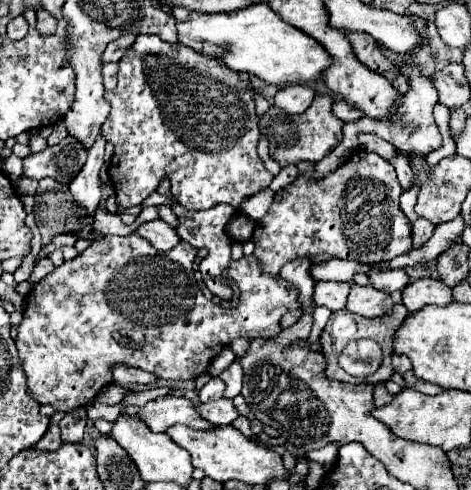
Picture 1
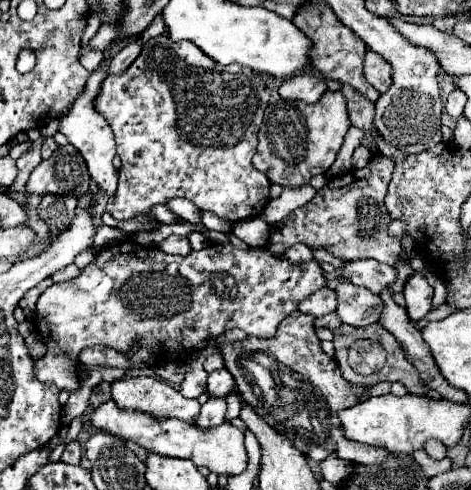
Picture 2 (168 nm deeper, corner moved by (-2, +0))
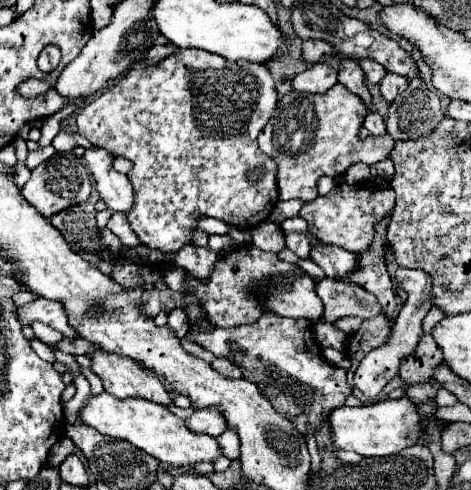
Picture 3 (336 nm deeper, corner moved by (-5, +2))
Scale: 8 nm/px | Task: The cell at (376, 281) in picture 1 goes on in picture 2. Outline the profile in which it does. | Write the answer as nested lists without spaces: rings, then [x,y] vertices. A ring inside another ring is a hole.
[[[355,260],[355,262],[347,262],[343,276],[351,280],[351,284],[365,286],[373,294],[381,294],[397,280],[397,270],[375,260]]]

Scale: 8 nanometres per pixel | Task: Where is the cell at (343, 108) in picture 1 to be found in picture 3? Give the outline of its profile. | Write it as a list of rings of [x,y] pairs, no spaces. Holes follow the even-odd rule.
[[[350,58],[340,60],[338,82],[342,82],[350,92],[358,94],[358,96],[364,100],[366,108],[368,108],[368,110],[372,110],[370,92],[368,92],[368,88],[364,86],[364,72],[362,72],[362,68],[360,68],[360,64],[358,64],[356,60],[350,60]]]

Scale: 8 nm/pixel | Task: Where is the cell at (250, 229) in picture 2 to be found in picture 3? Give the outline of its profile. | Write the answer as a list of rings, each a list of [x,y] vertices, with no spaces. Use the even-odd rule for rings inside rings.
[[[266,220],[252,228],[252,244],[258,244],[262,250],[280,252],[284,250],[284,232],[280,226]]]

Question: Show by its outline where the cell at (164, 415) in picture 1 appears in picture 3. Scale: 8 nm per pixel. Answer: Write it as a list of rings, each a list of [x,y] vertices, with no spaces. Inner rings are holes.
[[[102,348],[88,352],[86,356],[90,356],[92,372],[100,376],[106,392],[118,398],[136,396],[164,406],[172,404],[172,398],[164,384],[154,374],[140,368],[132,358],[110,354]]]

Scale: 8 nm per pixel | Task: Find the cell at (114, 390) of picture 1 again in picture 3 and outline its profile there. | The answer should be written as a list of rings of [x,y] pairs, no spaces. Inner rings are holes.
[[[102,392],[98,396],[90,396],[86,406],[80,412],[80,420],[92,428],[96,428],[100,434],[122,438],[140,450],[148,452],[150,456],[158,458],[162,464],[172,466],[192,466],[196,462],[212,462],[220,456],[220,448],[216,438],[212,436],[198,436],[190,432],[178,416],[174,416],[166,406],[144,400],[144,398],[116,398],[108,392]]]

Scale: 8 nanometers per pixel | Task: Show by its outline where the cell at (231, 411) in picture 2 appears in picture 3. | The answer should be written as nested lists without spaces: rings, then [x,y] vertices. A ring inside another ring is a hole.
[[[226,430],[220,438],[218,444],[222,446],[222,456],[226,456],[228,460],[240,460],[240,442],[238,442],[238,434]]]

